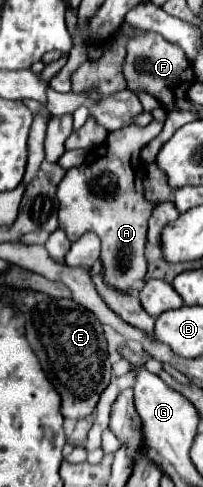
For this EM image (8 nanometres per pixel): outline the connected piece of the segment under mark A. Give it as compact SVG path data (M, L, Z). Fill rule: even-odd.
M153 119L147 127L127 127L109 133L101 147L87 153L85 163L67 171L59 183L59 225L71 241L77 241L87 231L97 233L101 239L101 263L105 283L113 289L131 293L135 281L147 273L145 245L147 221L159 203L151 203L143 195L143 167L139 153L163 129L163 123Z

